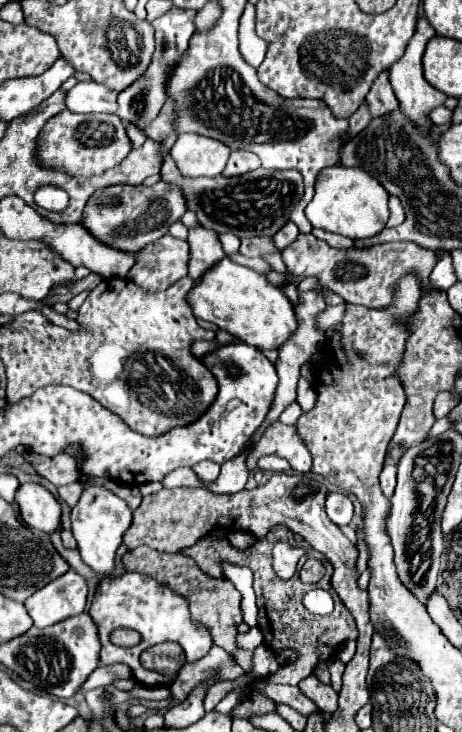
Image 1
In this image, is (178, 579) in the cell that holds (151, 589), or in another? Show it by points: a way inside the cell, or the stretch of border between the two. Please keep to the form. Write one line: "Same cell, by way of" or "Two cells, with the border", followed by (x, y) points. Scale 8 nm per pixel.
Two cells, with the border (127, 571), (148, 574), (153, 580), (157, 580), (163, 586), (168, 586), (169, 590), (186, 598), (193, 622), (204, 626), (210, 632), (214, 645)

